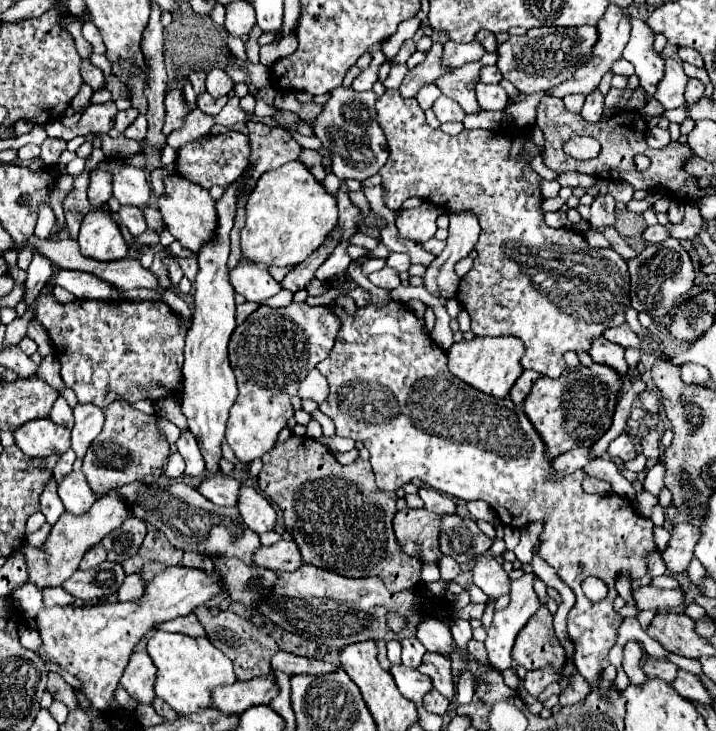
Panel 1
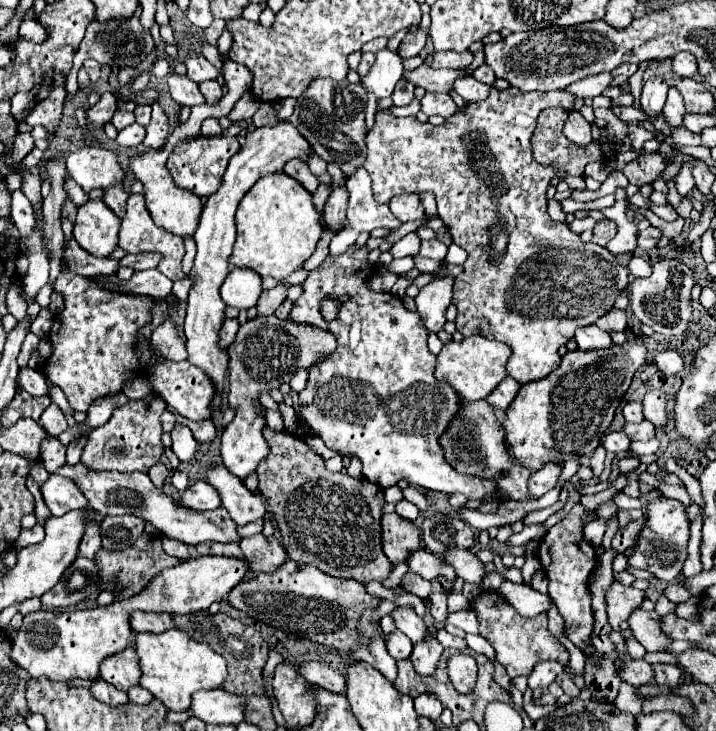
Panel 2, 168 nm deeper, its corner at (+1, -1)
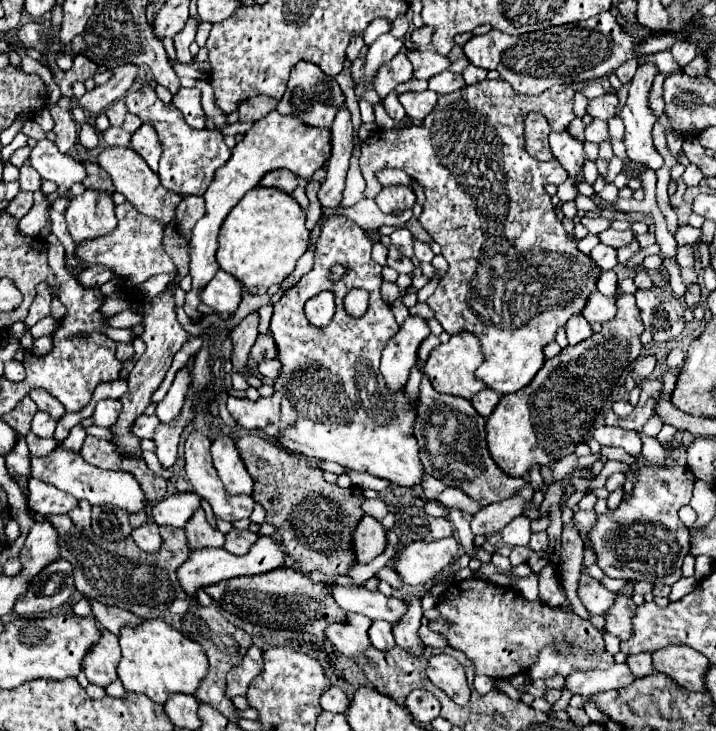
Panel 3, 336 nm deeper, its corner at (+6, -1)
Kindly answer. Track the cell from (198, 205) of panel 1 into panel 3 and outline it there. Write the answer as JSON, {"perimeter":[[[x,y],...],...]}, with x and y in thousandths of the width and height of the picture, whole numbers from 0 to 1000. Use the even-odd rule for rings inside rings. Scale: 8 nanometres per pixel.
{"perimeter":[[[148,202],[137,213],[137,224],[156,241],[159,257],[165,263],[170,263],[176,268],[176,274],[196,293],[201,293],[207,298],[215,298],[215,301],[221,301],[229,309],[237,306],[240,295],[246,295],[246,285],[249,285],[254,268],[232,260],[229,254],[223,254],[221,238],[212,235],[207,230],[207,224],[201,224],[201,219],[196,219],[196,213],[190,213],[190,208],[184,208],[184,202]]]}

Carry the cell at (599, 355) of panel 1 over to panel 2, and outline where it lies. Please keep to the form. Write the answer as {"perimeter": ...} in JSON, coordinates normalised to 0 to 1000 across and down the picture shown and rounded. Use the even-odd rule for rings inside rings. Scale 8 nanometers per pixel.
{"perimeter":[[[831,443],[828,446],[814,446],[814,449],[806,449],[806,457],[803,457],[803,468],[811,479],[828,479],[828,476],[851,476],[856,468],[853,468],[853,460],[851,454],[834,449]]]}

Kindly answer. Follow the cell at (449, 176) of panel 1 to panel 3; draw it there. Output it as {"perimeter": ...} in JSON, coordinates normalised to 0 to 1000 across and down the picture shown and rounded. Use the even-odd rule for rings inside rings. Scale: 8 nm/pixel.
{"perimeter":[[[676,109],[615,131],[609,148],[587,172],[528,178],[506,194],[503,233],[511,246],[508,271],[522,271],[534,260],[525,235],[536,230],[559,230],[592,257],[595,279],[587,306],[617,337],[617,347],[628,361],[626,375],[603,408],[598,408],[598,416],[627,458],[659,454],[670,465],[679,495],[665,506],[665,514],[698,539],[721,536],[743,523],[763,495],[760,473],[777,462],[777,454],[788,449],[796,432],[807,432],[816,424],[841,375],[841,367],[824,356],[824,347],[810,345],[804,328],[791,320],[760,260],[768,249],[788,249],[793,235],[782,230],[782,222],[751,222],[732,205],[735,156],[740,150],[757,153],[774,178],[788,178],[802,161],[799,134],[802,120],[796,118],[771,118],[751,131],[732,131],[721,129],[707,109]]]}

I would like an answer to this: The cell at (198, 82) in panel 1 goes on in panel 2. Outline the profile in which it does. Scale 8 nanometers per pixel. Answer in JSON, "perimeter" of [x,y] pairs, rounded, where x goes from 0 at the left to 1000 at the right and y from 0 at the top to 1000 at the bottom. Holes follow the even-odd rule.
{"perimeter":[[[267,71],[261,79],[258,79],[258,90],[261,90],[261,104],[270,109],[270,112],[286,112],[286,109],[295,109],[295,88],[275,71]]]}

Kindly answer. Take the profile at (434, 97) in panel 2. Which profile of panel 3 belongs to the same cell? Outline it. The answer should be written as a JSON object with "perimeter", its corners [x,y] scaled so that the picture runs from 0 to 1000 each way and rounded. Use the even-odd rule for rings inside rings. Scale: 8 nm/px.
{"perimeter":[[[595,123],[587,129],[581,129],[581,126],[559,129],[559,140],[575,164],[595,161],[598,153],[603,153],[603,148],[609,145],[609,137],[612,137],[612,129],[603,123]]]}

